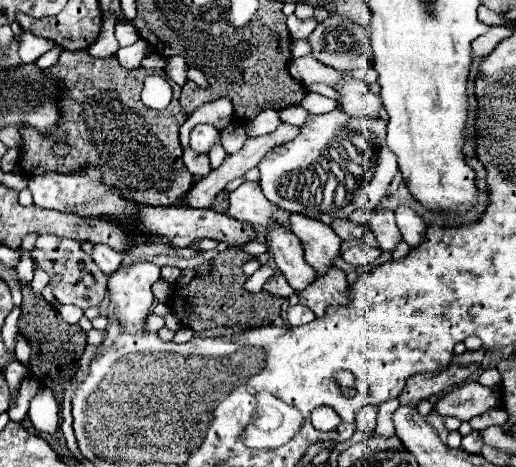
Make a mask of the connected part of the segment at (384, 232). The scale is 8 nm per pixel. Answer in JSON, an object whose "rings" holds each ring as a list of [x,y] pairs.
{"rings":[[[355,210],[349,216],[351,222],[367,226],[373,230],[381,250],[393,250],[401,242],[401,232],[395,224],[395,216],[391,210]]]}

